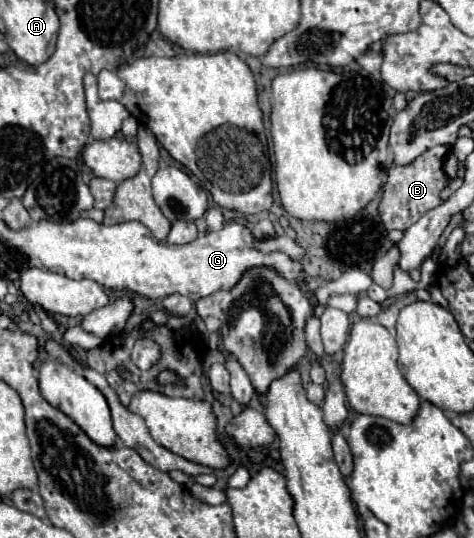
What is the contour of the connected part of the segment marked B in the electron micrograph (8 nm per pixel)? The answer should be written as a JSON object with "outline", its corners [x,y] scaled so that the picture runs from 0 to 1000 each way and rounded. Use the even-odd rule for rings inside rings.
{"outline":[[[922,270],[909,281],[890,284],[888,292],[880,292],[867,307],[854,307],[854,310],[825,307],[821,310],[816,340],[808,348],[808,370],[800,377],[800,396],[804,396],[804,407],[816,429],[825,426],[854,429],[871,414],[880,414],[884,403],[897,400],[905,388],[918,388],[930,381],[926,359],[943,344],[943,325],[935,318],[935,292],[943,288],[943,281],[947,277],[939,270]]]}

